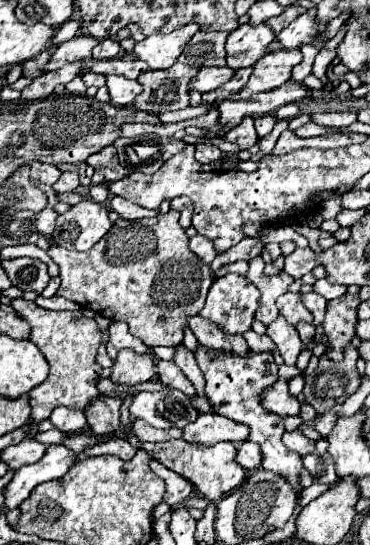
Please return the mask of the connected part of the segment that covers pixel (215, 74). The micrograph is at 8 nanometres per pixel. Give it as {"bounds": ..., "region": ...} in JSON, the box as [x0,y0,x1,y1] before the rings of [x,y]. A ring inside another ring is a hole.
{"bounds":[188,66,234,92],"region":[[[202,66],[194,80],[190,80],[188,84],[188,90],[198,90],[198,92],[210,92],[210,90],[216,90],[220,88],[222,84],[226,84],[230,78],[232,78],[234,70],[224,66],[224,68],[216,68],[216,66]]]}

